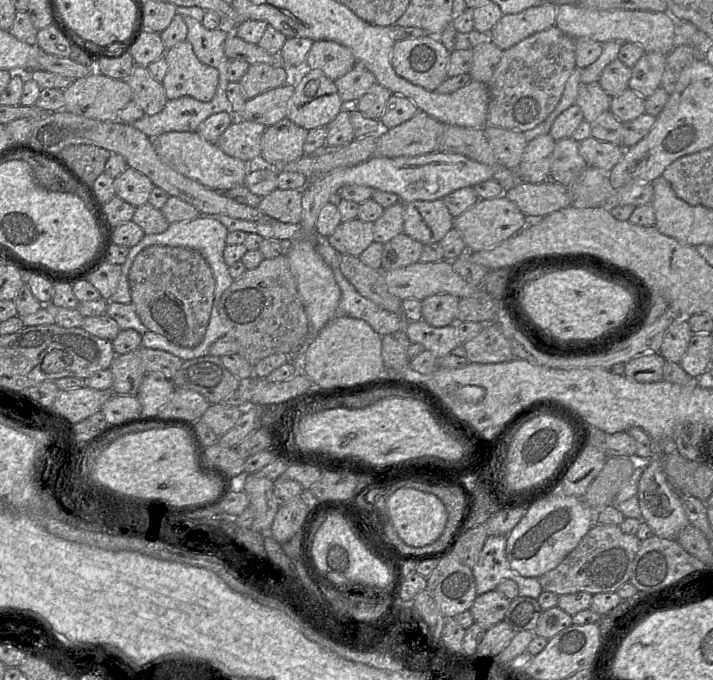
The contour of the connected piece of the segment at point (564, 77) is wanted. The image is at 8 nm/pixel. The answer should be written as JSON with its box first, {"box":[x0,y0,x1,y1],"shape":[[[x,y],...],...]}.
{"box":[487,26,576,132],"shape":[[[556,26],[537,32],[503,51],[488,83],[487,125],[525,132],[543,122],[554,110],[576,68],[575,39]]]}

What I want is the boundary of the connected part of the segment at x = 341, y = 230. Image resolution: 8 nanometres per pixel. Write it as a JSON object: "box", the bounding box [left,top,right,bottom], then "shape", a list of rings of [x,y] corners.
{"box":[327,218,374,257],"shape":[[[358,218],[341,222],[327,239],[341,255],[359,257],[374,242],[373,223]]]}

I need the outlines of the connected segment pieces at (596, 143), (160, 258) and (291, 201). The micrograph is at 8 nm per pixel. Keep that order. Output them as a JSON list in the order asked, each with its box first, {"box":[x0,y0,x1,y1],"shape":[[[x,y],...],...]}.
[{"box":[579,137,625,171],"shape":[[[593,137],[579,142],[579,153],[588,167],[611,171],[621,160],[625,149],[620,144],[602,142]]]},{"box":[128,246,215,348],"shape":[[[148,246],[135,257],[128,281],[131,303],[149,331],[186,348],[195,347],[203,340],[212,309],[215,280],[200,252],[179,246]]]},{"box":[257,188,303,224],"shape":[[[276,188],[261,198],[257,208],[283,223],[300,224],[303,218],[302,191]]]}]

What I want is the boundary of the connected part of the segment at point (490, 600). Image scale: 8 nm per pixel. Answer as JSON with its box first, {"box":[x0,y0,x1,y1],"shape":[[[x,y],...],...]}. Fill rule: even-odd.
{"box":[469,590,510,630],"shape":[[[491,590],[477,595],[469,611],[472,614],[474,623],[487,630],[503,621],[510,601],[497,590]]]}

